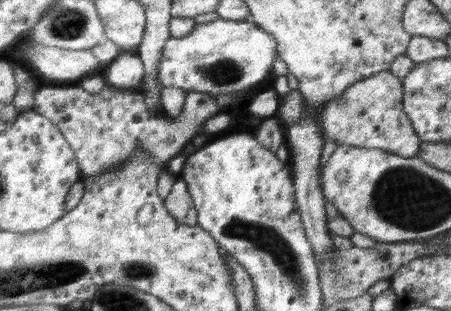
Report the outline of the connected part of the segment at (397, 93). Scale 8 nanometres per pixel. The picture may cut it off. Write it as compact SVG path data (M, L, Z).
M390 70L352 84L343 96L330 100L318 114L324 142L334 141L336 146L381 148L391 153L398 153L400 156L416 157L423 140L416 135L408 115L404 112L402 98L404 98L402 78Z

